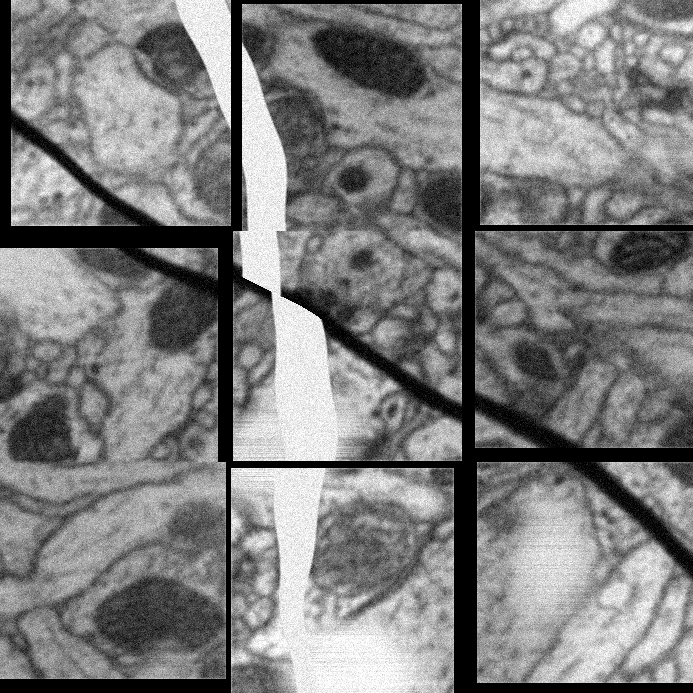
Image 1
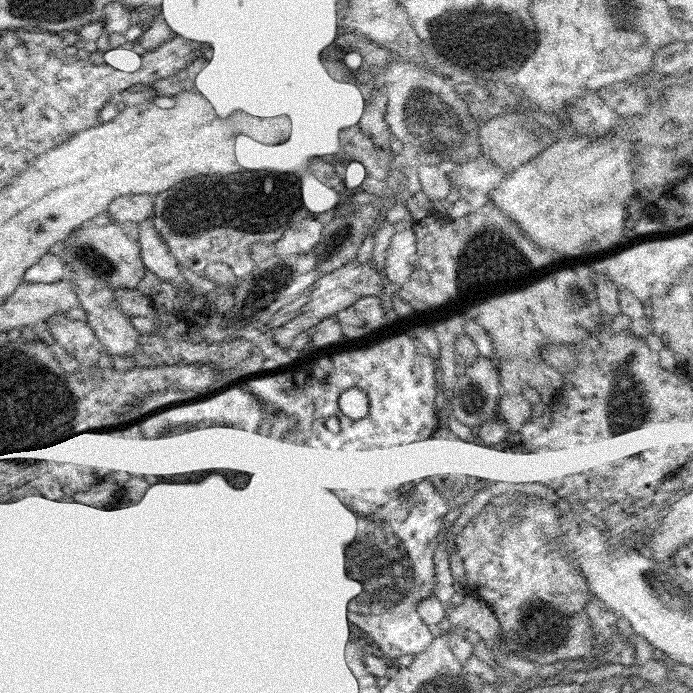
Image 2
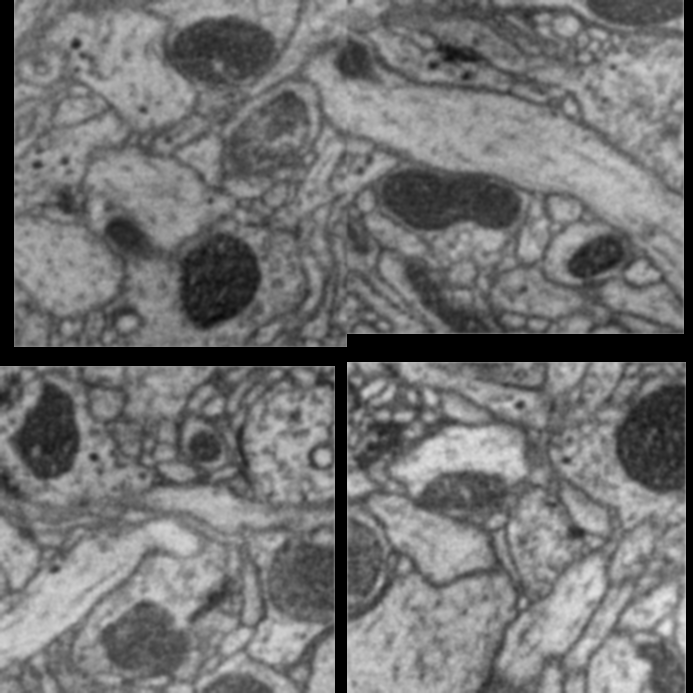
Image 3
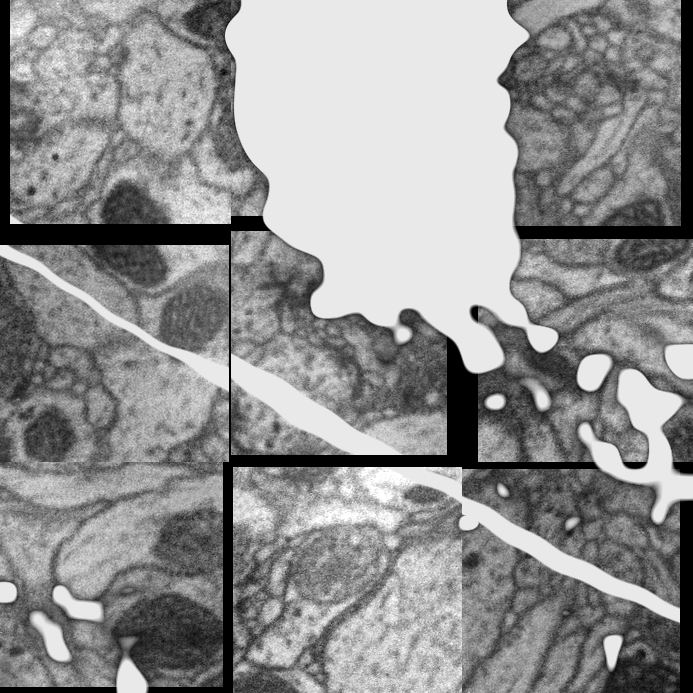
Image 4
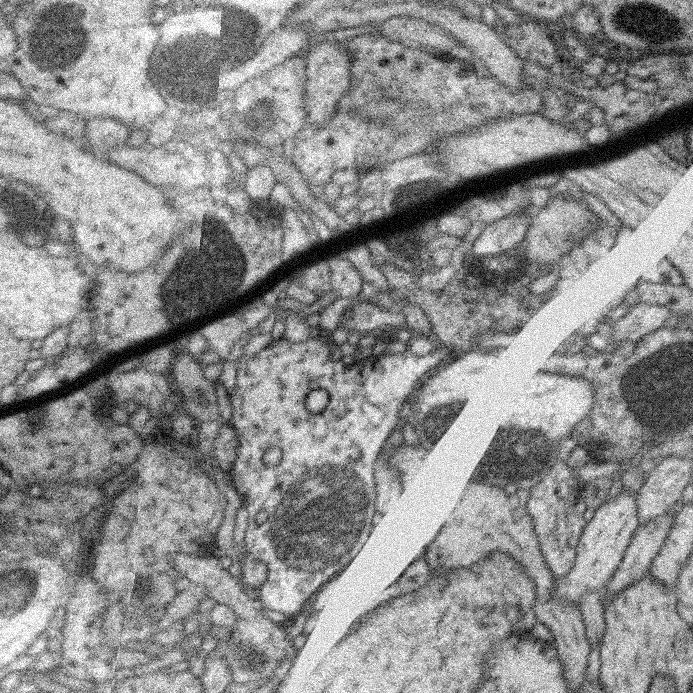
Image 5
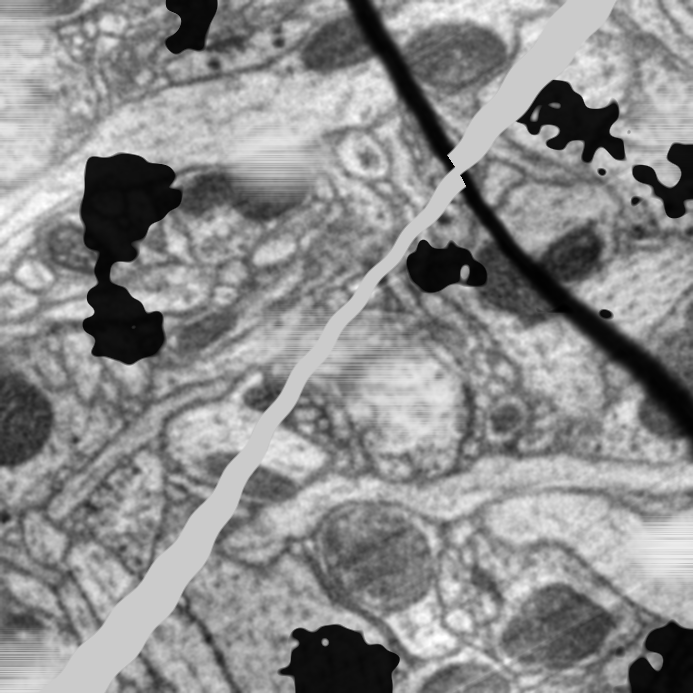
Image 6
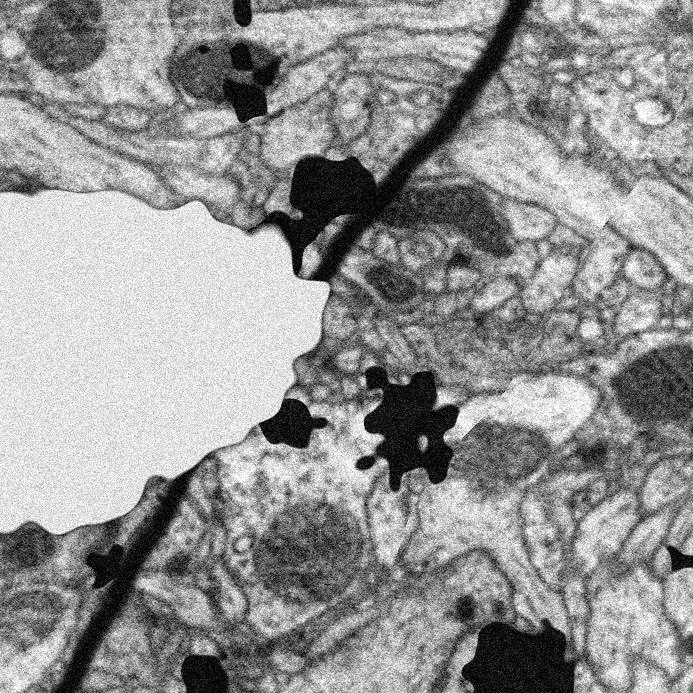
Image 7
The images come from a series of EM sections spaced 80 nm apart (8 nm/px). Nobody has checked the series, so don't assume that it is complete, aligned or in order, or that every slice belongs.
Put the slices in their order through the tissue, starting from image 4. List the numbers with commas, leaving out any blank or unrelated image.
4, 1, 6, 3, 2, 5, 7

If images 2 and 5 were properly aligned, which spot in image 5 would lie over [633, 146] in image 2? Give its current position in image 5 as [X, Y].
[60, 174]

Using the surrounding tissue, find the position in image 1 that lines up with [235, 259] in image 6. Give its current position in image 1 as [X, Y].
[491, 259]

